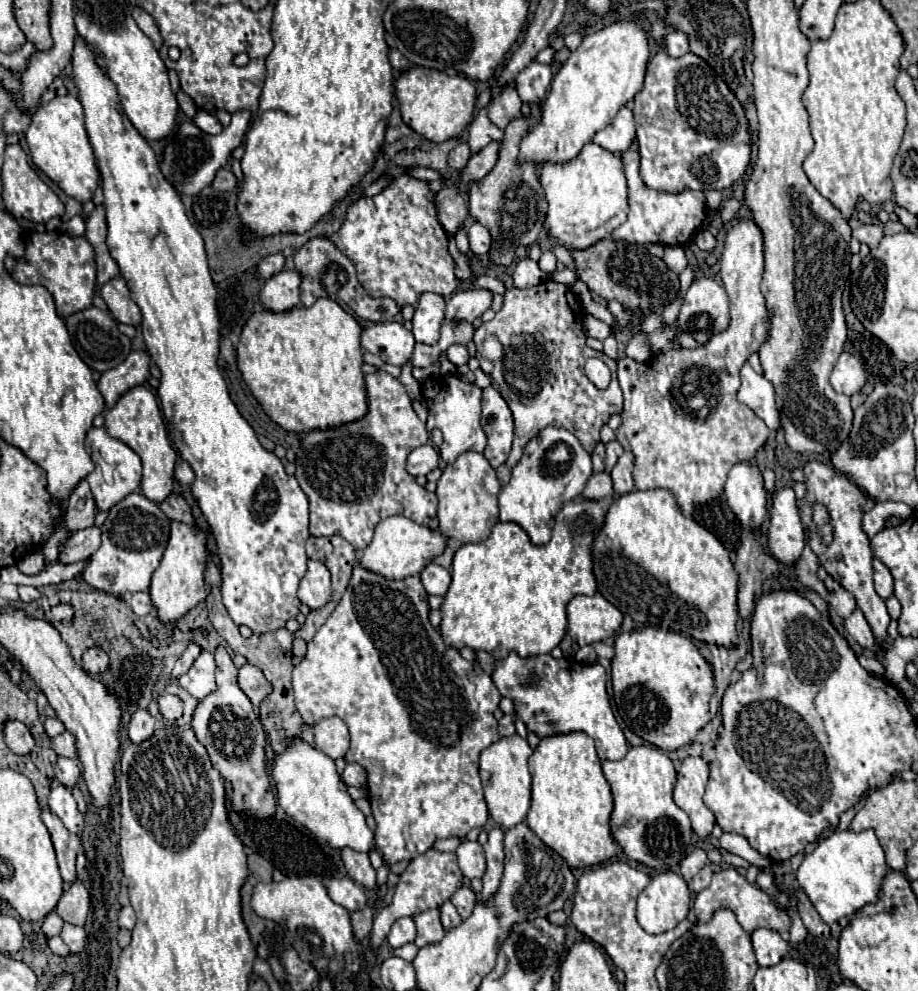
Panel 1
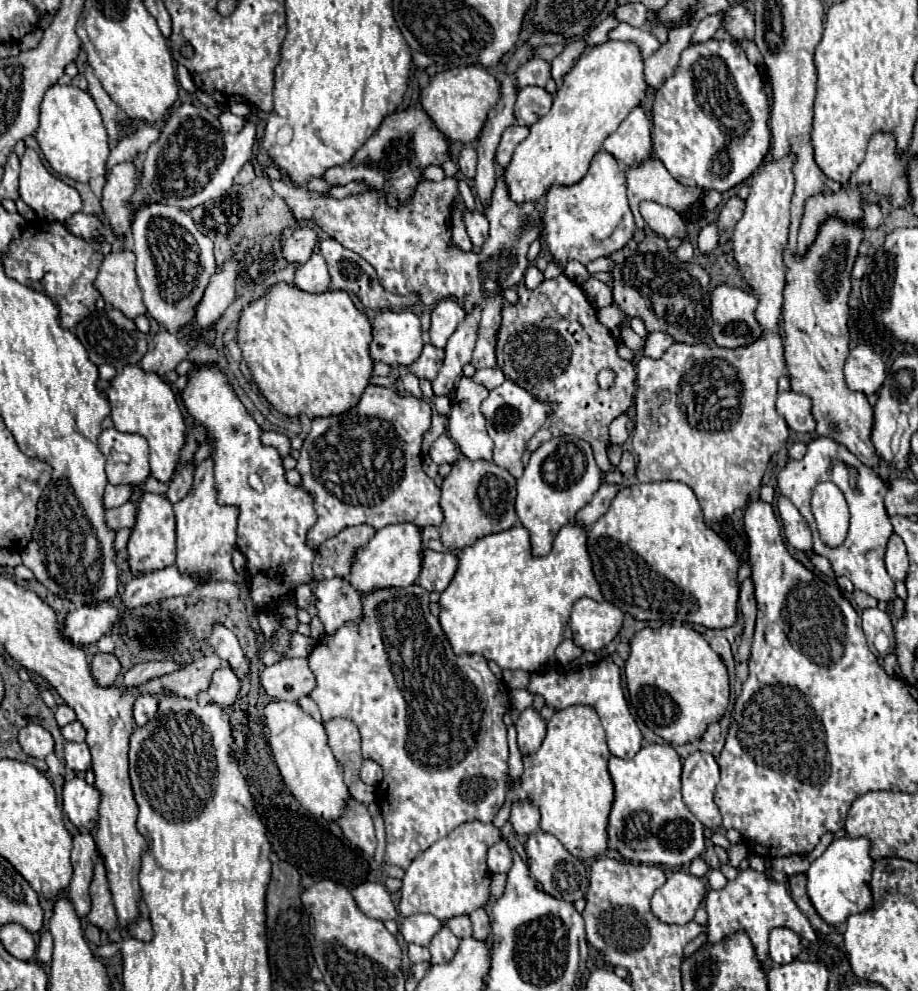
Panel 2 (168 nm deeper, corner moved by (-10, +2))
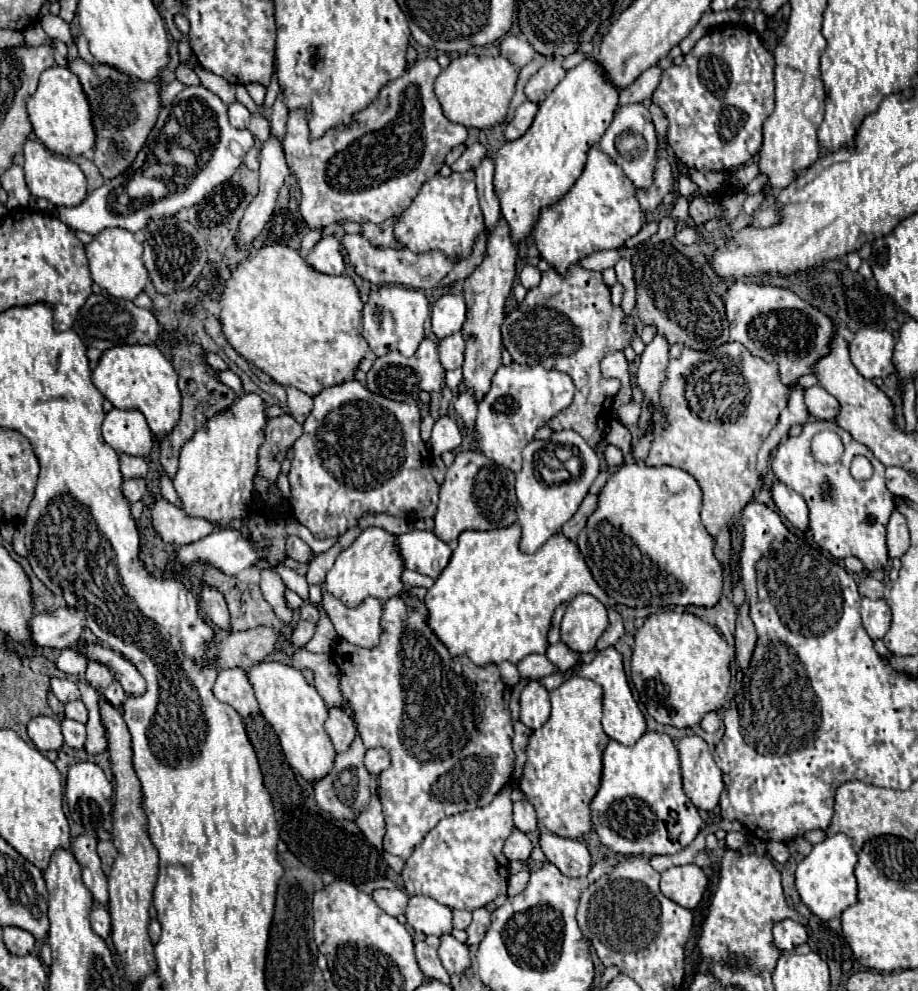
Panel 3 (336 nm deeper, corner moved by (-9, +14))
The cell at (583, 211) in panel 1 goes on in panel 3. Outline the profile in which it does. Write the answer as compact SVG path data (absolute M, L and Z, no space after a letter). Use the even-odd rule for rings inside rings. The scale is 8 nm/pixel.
M592 147L588 151L586 167L574 187L556 205L540 213L534 227L534 241L540 257L564 275L570 265L596 251L622 247L640 231L642 223L644 213L636 199L636 187L624 177L618 165L608 161L598 147Z

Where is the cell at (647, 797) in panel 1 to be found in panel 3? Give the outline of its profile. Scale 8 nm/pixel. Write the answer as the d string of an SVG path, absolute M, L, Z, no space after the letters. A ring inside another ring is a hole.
M644 733L638 743L626 747L618 741L610 741L604 749L602 777L596 795L590 801L592 825L602 845L620 855L674 855L688 847L698 831L702 819L692 801L684 795L680 777L680 759L674 741L664 733Z

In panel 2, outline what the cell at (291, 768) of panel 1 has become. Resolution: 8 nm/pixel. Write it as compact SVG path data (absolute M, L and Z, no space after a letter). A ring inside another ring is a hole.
M289 701L269 703L265 707L265 723L269 729L269 745L273 757L291 795L313 815L327 821L339 821L339 817L343 817L347 811L347 799L351 799L351 795L343 783L341 763L333 757L327 745L323 725L303 713L297 703Z

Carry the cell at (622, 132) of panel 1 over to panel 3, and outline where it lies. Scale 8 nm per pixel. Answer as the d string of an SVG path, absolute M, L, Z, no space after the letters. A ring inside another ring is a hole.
M642 103L624 105L616 113L616 117L610 123L610 127L606 129L606 133L600 137L598 145L624 171L624 175L634 183L636 189L648 189L652 185L658 143L656 143L656 131L654 131L650 111Z

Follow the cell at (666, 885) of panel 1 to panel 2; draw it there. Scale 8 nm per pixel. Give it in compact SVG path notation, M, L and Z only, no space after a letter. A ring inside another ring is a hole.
M675 871L667 877L665 885L655 891L651 899L651 911L661 923L685 925L693 921L705 893L707 887L703 879L691 873Z

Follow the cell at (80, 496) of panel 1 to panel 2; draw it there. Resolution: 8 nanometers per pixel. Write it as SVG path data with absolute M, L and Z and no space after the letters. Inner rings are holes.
M107 485L105 493L103 493L103 507L115 509L115 507L127 503L127 499L131 497L131 491L133 491L133 487L127 487L127 485L121 485L121 487Z

